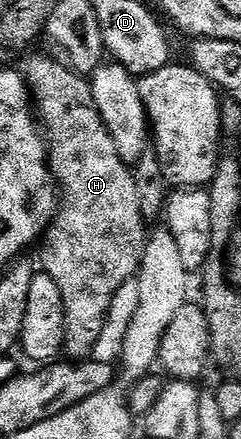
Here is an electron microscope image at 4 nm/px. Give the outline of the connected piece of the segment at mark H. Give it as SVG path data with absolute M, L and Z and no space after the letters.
M37 60L27 71L31 100L47 133L49 168L53 171L53 178L63 197L57 217L40 245L40 267L48 276L55 278L55 286L59 286L59 294L63 294L64 355L70 361L84 362L92 357L95 342L99 342L99 334L103 334L103 326L111 310L111 298L115 298L119 286L134 279L141 269L141 259L147 243L147 223L140 210L139 190L136 189L134 173L130 165L119 158L119 150L115 150L115 142L99 110L93 105L90 81L84 75L74 72L68 63L58 60Z

